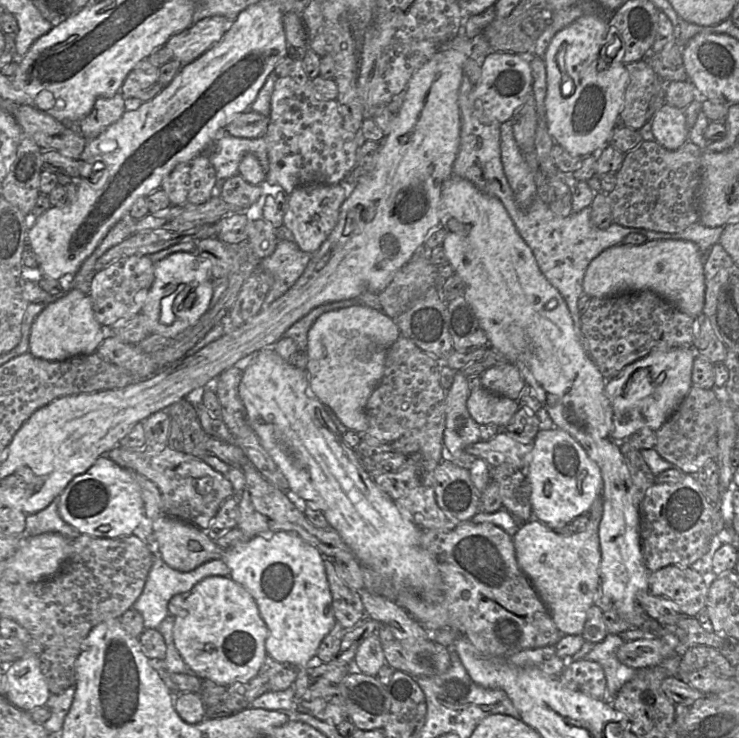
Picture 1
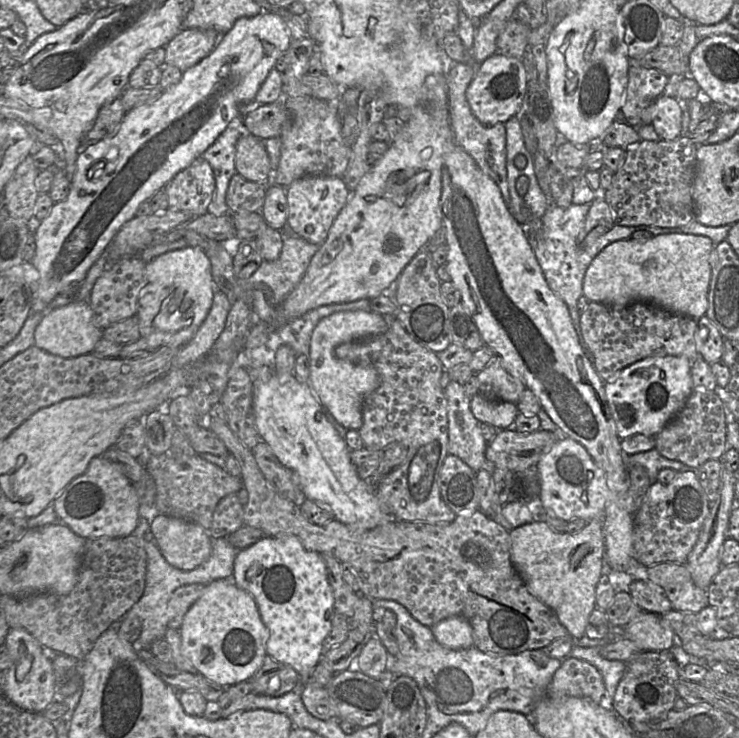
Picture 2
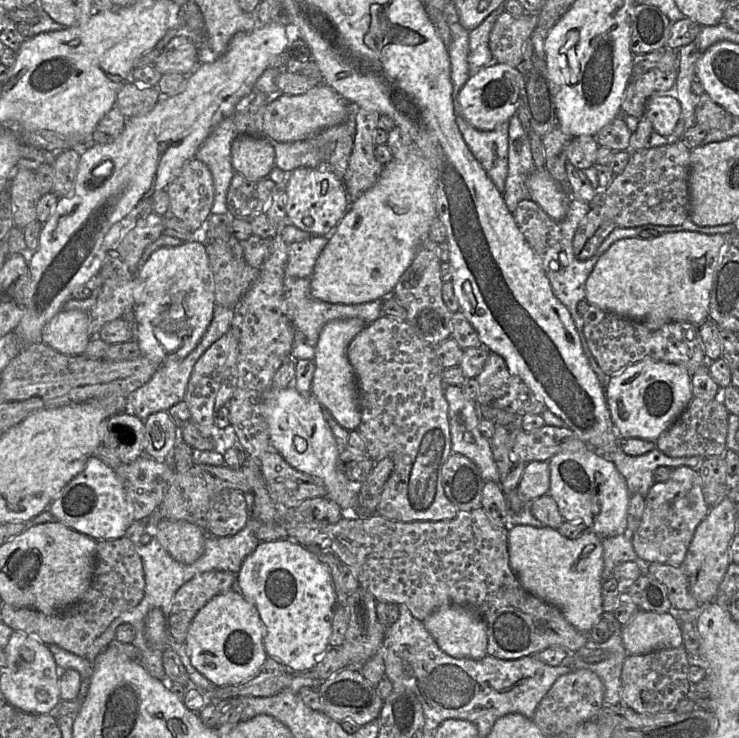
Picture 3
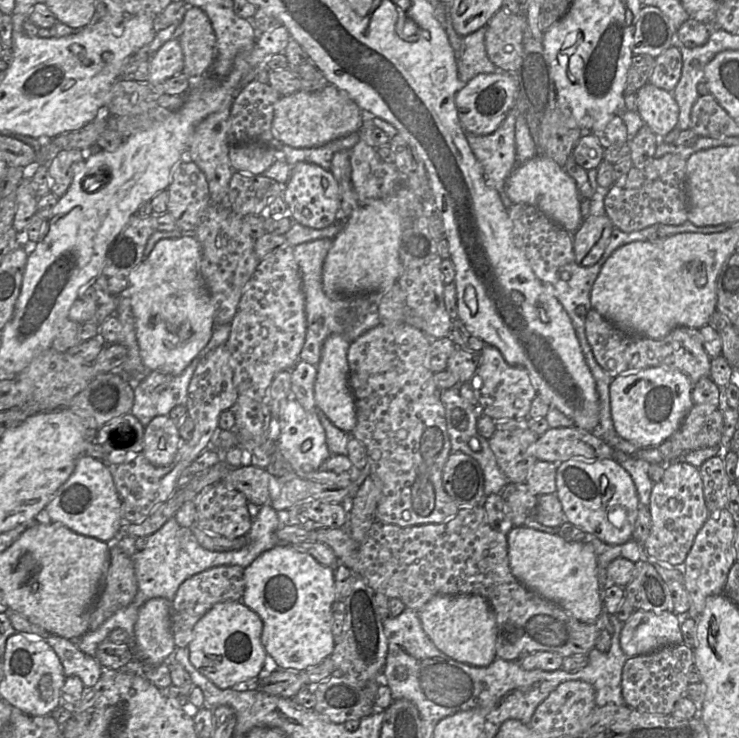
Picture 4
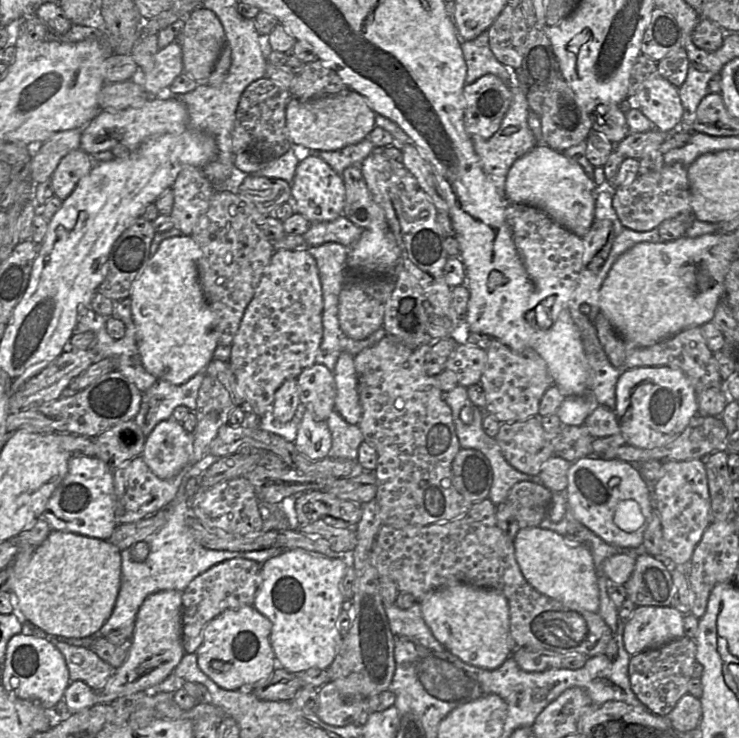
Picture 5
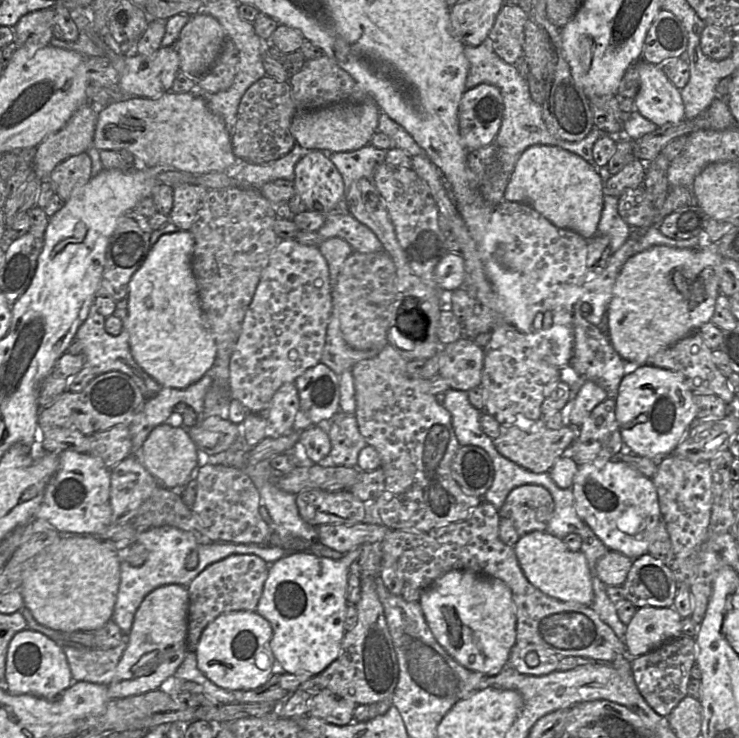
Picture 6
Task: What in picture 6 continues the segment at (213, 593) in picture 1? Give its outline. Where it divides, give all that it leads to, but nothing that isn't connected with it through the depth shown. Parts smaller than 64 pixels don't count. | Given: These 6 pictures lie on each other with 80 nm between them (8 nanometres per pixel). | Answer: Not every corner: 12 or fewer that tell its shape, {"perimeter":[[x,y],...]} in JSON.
{"perimeter":[[224,613],[196,648],[198,669],[227,691],[268,682],[272,626]]}

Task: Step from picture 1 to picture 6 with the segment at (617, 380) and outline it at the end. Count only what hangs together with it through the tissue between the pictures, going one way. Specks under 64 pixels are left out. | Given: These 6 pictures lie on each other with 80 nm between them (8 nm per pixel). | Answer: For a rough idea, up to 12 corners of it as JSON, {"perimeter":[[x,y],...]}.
{"perimeter":[[650,364],[623,376],[624,446],[670,455],[697,418],[684,375]]}

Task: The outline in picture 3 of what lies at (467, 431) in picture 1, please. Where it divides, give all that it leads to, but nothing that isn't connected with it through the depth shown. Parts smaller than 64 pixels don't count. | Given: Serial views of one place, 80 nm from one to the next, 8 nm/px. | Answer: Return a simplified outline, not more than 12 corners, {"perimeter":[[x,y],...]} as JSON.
{"perimeter":[[447,386],[452,453],[469,458],[485,482],[498,483],[478,405]]}

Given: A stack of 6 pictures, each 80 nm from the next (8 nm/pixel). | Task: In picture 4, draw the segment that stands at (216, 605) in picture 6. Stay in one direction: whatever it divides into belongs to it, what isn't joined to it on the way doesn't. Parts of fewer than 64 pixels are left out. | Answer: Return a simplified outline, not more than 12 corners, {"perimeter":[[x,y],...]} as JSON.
{"perimeter":[[213,567],[171,600],[176,647],[218,603],[241,601],[244,568]]}

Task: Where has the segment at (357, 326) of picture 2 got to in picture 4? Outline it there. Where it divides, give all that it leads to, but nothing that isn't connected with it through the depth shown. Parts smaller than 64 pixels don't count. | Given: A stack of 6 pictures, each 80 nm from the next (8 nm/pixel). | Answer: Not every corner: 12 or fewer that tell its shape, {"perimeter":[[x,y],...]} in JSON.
{"perimeter":[[326,338],[317,364],[315,406],[350,434],[357,425],[347,352]]}

